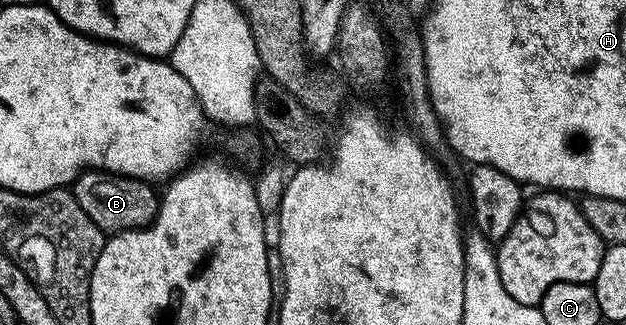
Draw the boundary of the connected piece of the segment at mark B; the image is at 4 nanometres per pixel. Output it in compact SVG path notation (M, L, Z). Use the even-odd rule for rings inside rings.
M85 169L84 173L71 183L70 189L74 200L78 200L82 212L86 212L86 216L90 216L90 220L94 220L94 224L98 224L98 228L105 236L121 234L127 230L140 230L144 226L149 226L156 219L156 213L160 207L161 195L153 183L144 182L141 178L127 178L121 174L110 174L106 170Z

